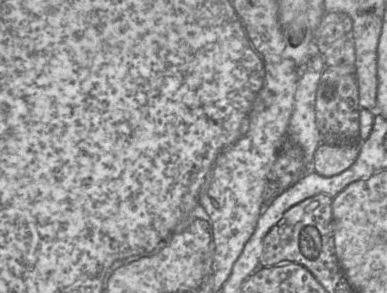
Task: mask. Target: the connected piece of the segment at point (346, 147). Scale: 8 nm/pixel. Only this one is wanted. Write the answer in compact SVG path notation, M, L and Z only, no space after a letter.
M360 142L355 144L321 143L315 151L311 169L321 176L331 177L350 168L360 153Z

